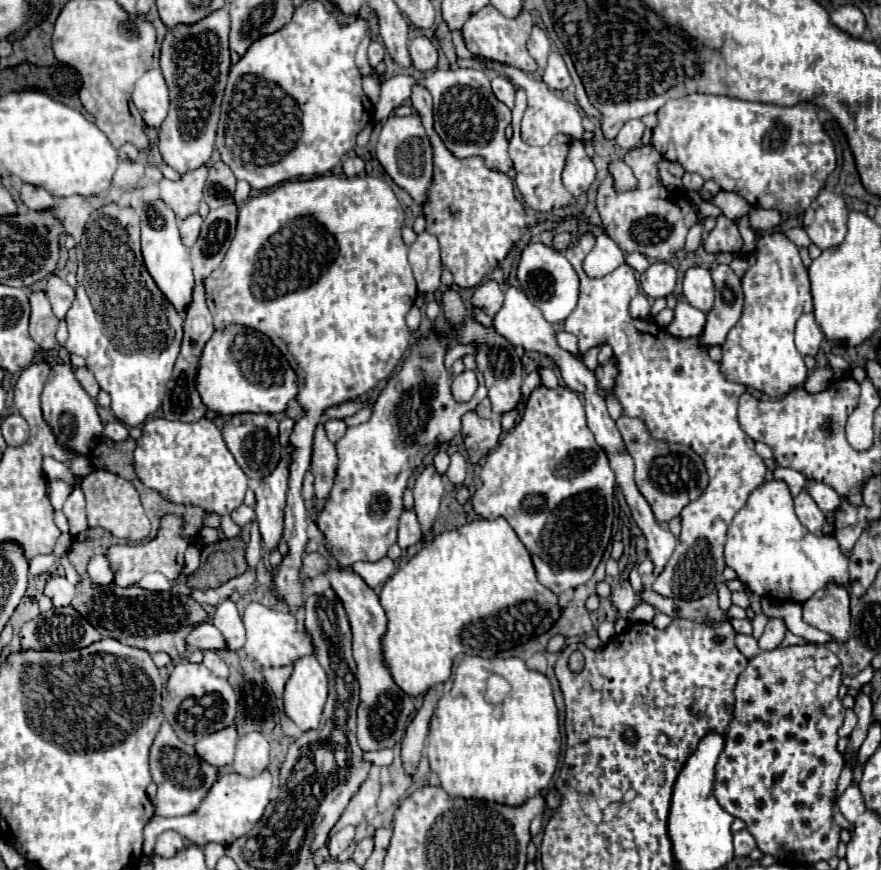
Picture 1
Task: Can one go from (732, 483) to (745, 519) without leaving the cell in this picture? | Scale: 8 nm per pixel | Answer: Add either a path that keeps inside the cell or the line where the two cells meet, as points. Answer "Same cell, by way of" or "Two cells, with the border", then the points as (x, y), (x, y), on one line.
Two cells, with the border (727, 565), (723, 551), (727, 540), (728, 528), (734, 516), (746, 505), (748, 496), (765, 481)

